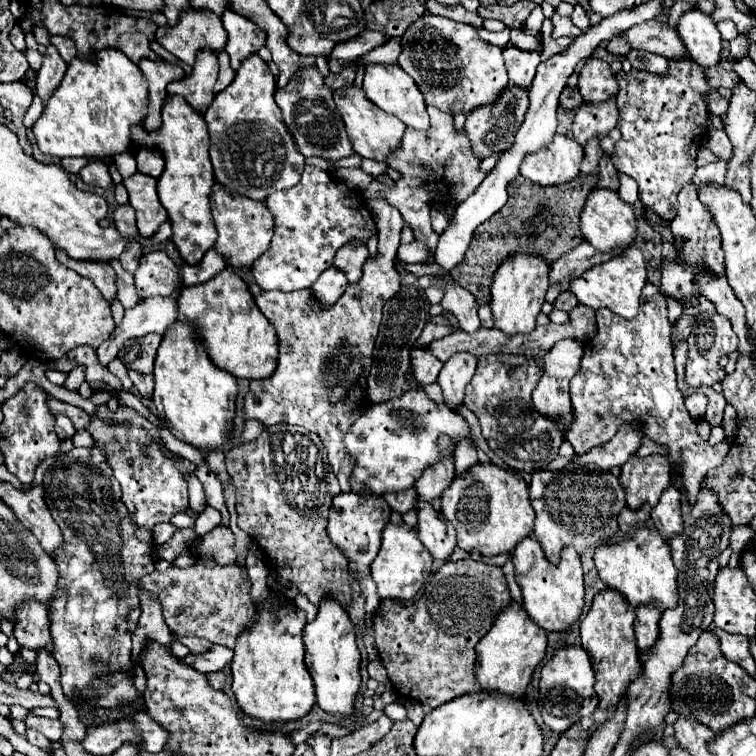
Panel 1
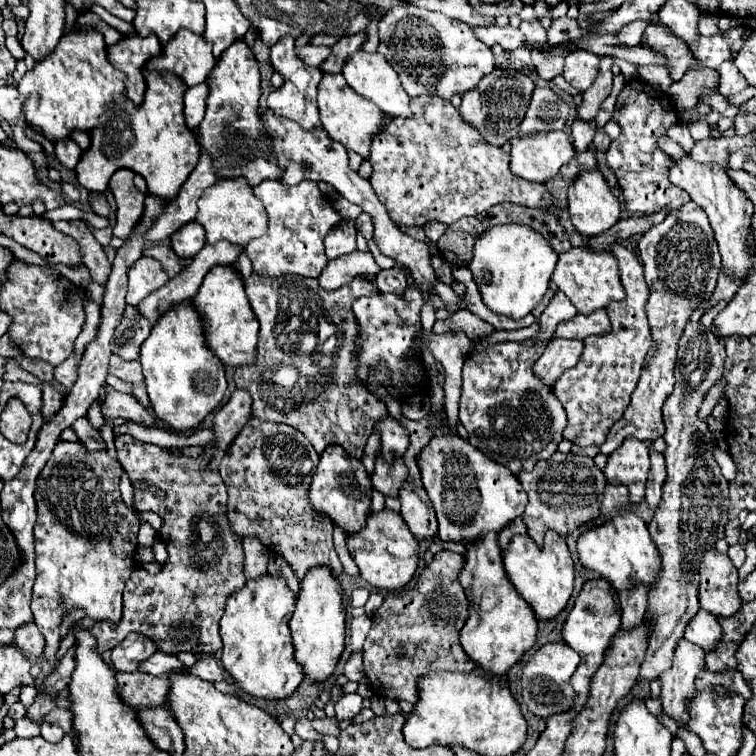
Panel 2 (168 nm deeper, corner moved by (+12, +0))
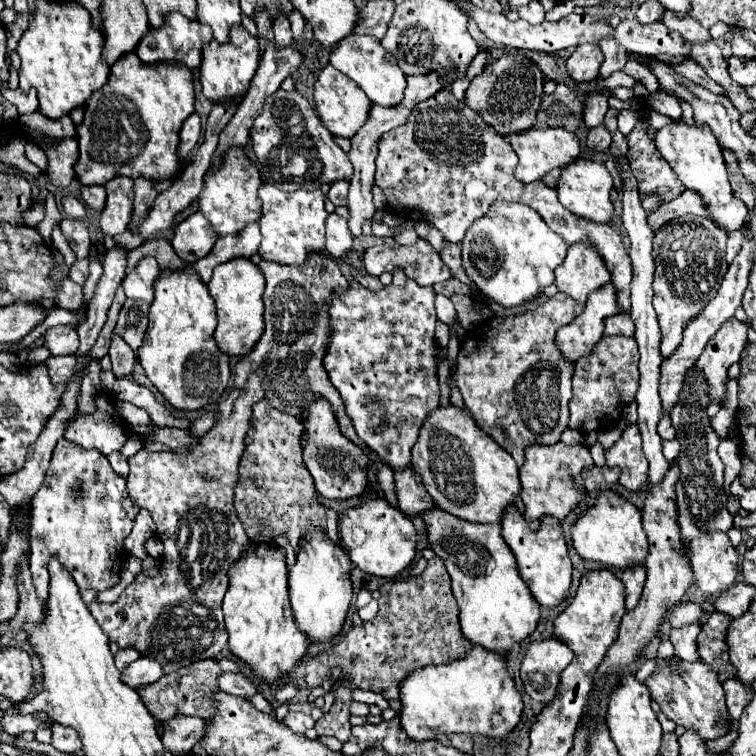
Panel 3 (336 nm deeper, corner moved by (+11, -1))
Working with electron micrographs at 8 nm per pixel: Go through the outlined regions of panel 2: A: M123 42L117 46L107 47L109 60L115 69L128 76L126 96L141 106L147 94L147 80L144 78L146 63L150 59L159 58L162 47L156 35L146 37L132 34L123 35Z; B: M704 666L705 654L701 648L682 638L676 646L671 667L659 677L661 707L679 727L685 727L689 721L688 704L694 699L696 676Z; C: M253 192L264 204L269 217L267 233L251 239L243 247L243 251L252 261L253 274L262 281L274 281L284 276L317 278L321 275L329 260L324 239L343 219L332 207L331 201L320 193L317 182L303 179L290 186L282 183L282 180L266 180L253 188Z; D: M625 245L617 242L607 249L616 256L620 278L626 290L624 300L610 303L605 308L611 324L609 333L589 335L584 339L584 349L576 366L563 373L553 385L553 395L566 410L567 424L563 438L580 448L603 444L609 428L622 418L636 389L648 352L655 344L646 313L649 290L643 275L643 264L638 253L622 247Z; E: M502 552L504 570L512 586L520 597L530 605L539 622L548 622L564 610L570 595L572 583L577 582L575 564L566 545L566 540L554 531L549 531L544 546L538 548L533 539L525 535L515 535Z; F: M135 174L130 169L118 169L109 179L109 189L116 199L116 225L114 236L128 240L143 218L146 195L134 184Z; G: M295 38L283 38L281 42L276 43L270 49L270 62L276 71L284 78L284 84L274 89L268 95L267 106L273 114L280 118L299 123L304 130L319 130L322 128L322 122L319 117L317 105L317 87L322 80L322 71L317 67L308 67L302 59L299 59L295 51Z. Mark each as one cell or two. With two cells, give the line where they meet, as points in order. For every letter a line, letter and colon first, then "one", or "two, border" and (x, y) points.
A: one
B: one
C: one
D: one
E: one
F: one
G: one

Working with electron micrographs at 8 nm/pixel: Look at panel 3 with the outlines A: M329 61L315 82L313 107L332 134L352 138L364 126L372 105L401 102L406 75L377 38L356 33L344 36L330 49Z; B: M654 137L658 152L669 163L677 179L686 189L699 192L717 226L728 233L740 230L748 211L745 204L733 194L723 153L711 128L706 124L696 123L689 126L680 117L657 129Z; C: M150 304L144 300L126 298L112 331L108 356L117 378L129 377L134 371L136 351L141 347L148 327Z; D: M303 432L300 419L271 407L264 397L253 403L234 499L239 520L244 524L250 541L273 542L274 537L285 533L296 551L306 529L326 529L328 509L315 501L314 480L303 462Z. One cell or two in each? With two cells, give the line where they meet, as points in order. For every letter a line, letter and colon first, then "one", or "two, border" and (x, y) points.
A: two, border (330, 62), (347, 75), (372, 104)
B: one
C: two, border (114, 331), (124, 340), (135, 351)
D: one

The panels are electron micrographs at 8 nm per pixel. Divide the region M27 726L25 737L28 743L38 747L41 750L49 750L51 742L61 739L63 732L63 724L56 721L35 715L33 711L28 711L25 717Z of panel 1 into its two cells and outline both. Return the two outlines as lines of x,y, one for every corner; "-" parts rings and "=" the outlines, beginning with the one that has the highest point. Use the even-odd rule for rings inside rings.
28,711
28,714
25,717
25,724
27,728
34,728
40,731
40,733
43,733
50,742
61,739
63,724
61,724
58,719
54,721
47,717
35,715
33,711
=
26,728
25,737
26,740
28,740
28,743
38,747
41,750
48,751
51,746
50,740
48,740
43,733
40,733
40,731
34,728

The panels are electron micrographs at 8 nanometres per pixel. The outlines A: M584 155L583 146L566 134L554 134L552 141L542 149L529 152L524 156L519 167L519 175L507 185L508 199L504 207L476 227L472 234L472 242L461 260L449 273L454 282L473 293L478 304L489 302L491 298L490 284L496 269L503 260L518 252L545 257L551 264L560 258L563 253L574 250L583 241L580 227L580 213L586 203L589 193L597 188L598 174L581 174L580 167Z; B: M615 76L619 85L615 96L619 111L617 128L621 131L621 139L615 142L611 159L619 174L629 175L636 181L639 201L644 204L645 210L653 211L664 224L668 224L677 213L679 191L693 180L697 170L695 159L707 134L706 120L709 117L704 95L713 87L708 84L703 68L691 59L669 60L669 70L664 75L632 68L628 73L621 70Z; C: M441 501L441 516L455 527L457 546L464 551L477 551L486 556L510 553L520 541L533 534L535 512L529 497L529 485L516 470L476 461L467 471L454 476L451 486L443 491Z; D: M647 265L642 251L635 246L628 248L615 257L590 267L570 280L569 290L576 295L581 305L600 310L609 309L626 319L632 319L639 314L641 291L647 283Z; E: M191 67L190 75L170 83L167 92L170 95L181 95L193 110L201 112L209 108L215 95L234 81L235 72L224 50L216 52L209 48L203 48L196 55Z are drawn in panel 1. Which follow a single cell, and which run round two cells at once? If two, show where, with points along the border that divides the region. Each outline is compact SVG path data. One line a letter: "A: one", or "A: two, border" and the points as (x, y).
A: two, border (519, 174), (540, 185), (557, 184), (573, 178), (578, 173), (580, 174)
B: one
C: one
D: one
E: two, border (219, 52), (218, 73), (212, 88), (214, 95)

